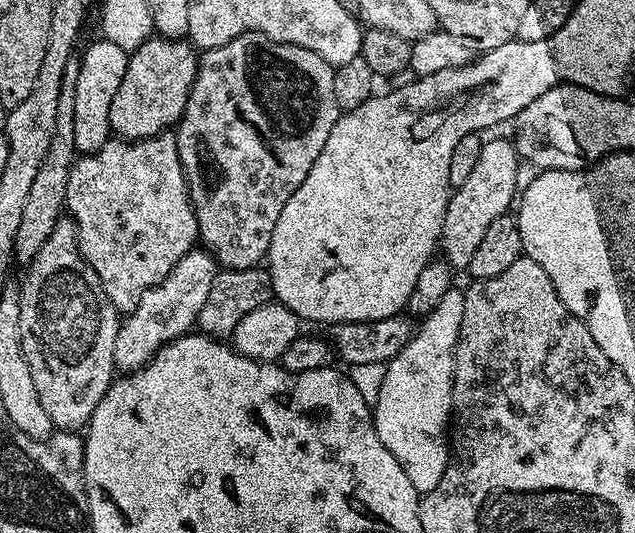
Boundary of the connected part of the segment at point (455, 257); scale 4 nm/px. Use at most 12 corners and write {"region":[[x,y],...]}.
{"region":[[483,140],[444,211],[440,253],[469,270],[520,189],[513,140]]}

